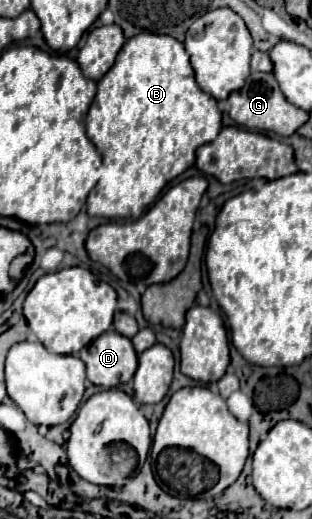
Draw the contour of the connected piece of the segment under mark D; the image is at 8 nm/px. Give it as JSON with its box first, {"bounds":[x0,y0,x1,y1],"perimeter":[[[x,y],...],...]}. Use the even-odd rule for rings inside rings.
{"bounds":[79,330,139,388],"perimeter":[[[113,330],[101,334],[79,356],[87,366],[89,382],[103,388],[127,384],[139,366],[131,340]]]}

